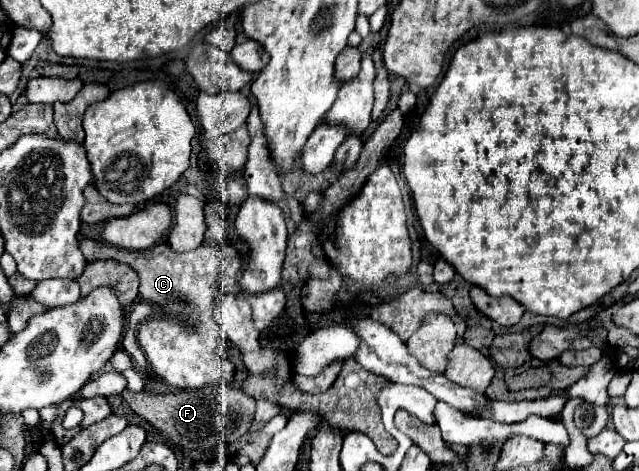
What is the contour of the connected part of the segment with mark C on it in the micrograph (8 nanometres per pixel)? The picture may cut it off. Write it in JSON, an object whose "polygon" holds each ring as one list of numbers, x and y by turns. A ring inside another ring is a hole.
{"polygon":[[81,239,79,249,83,251,85,261,113,259,127,263,137,271,141,279,139,297,157,307,157,313,139,325,137,339,149,359,151,369,161,381,181,389,199,389,221,379,231,381,235,369,229,359,221,359,217,353,219,339,217,325,213,321,213,295,221,281,225,281,229,293,243,293,239,287,239,271,243,271,247,261,239,257,235,249,233,253,221,253,219,247,199,245,195,251,175,253,167,243,159,243,147,251,127,251,93,239],[181,319,193,319,193,323,185,325]]}

